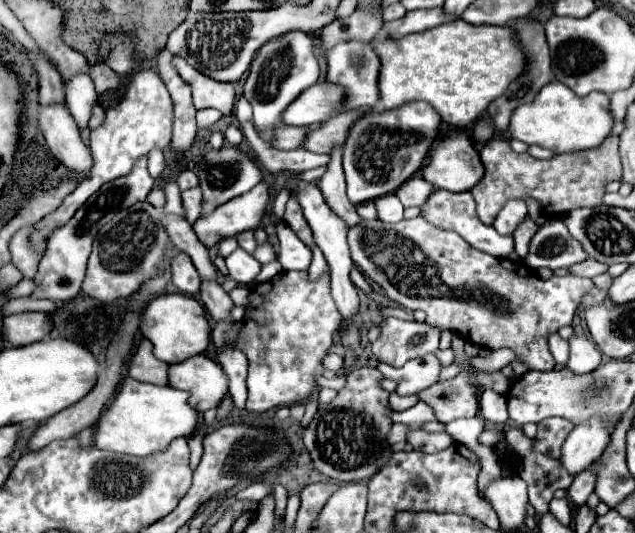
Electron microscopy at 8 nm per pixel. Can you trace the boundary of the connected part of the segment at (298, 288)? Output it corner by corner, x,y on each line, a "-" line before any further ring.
283,271
271,281
253,287
245,307
241,335
237,335
229,345
225,341
229,330
228,321
219,322
214,328
211,338
219,349
237,347
245,351
249,359
249,411
265,413
281,405
291,407
293,403
305,401
315,391
315,379
325,371
321,361
329,353
333,335
343,323
343,317
329,293
329,281
329,273
323,273
313,281
309,279
307,271

